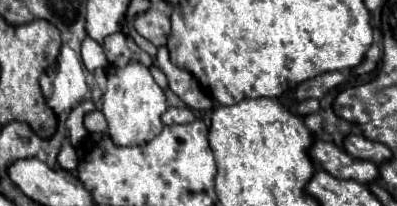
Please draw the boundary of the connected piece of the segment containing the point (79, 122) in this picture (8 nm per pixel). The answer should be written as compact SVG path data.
M85 101L85 103L79 103L71 115L69 115L69 139L73 145L77 145L81 139L85 139L87 135L87 129L83 127L83 117L87 113L95 111L95 105L91 101Z

